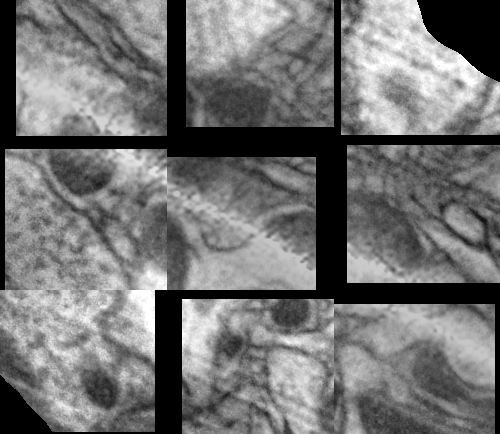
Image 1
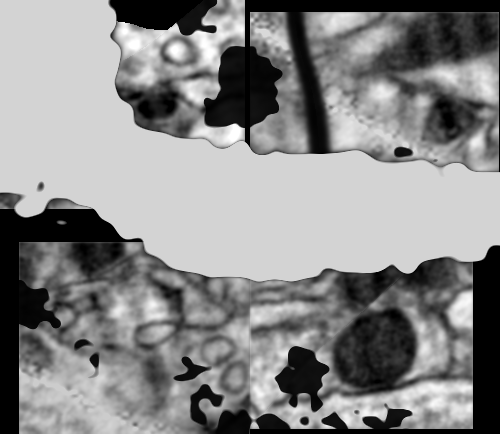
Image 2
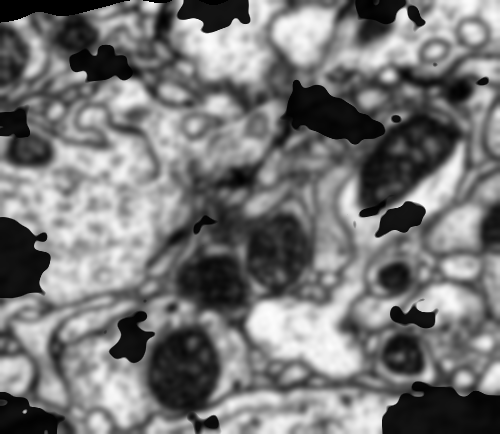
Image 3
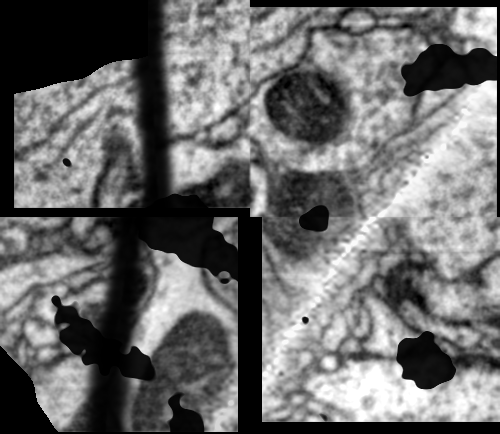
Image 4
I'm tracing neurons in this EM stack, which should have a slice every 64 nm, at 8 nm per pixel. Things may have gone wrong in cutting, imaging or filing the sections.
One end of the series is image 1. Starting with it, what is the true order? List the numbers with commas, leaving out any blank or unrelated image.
1, 4, 3, 2

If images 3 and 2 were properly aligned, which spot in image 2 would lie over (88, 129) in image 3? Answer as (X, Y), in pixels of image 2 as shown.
(98, 343)

